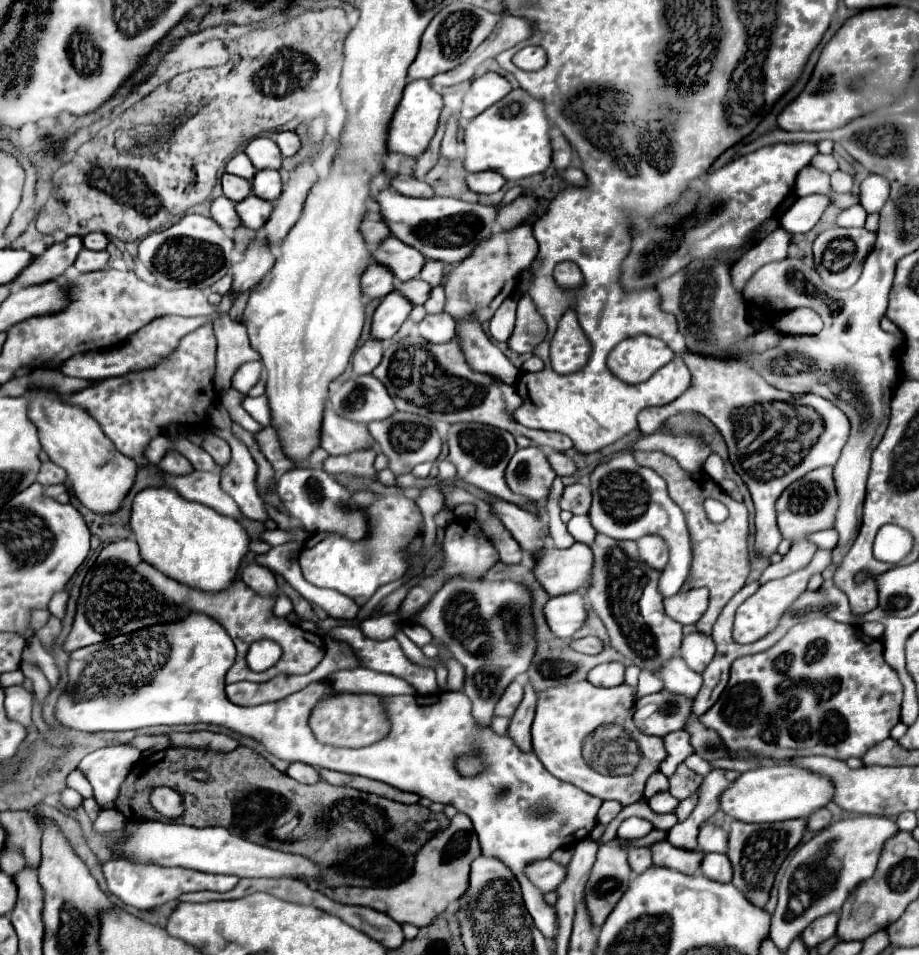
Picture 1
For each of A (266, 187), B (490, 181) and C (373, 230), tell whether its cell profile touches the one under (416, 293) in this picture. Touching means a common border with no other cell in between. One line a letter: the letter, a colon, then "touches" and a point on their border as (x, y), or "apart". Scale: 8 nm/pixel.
A: apart
B: apart
C: apart

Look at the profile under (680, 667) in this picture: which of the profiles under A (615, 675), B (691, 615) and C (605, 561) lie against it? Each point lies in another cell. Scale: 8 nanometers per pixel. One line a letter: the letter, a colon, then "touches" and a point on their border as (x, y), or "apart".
A: apart
B: apart
C: touches (666, 663)

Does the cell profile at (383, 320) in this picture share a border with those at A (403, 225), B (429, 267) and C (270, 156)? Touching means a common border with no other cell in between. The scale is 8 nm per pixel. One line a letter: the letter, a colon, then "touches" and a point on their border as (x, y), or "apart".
A: apart
B: apart
C: apart

